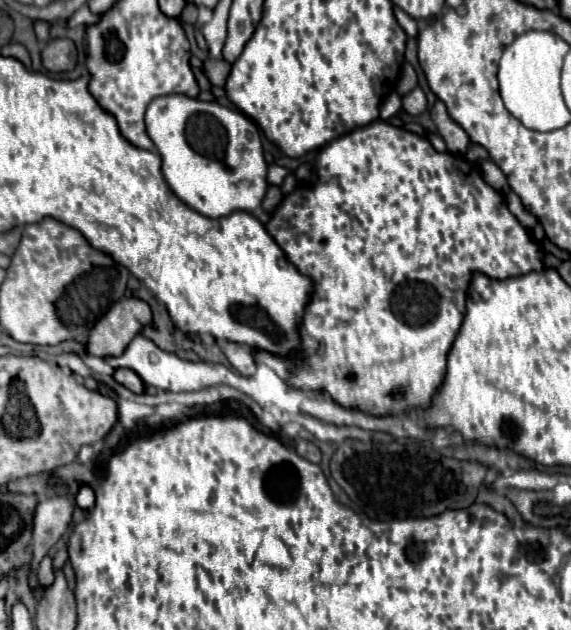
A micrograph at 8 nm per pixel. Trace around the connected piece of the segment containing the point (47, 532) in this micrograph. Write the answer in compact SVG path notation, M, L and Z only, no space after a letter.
M58 496L38 502L38 506L32 512L32 566L28 576L32 592L40 590L36 568L42 562L42 558L48 554L48 550L66 532L72 518L72 508L74 508L72 502Z

